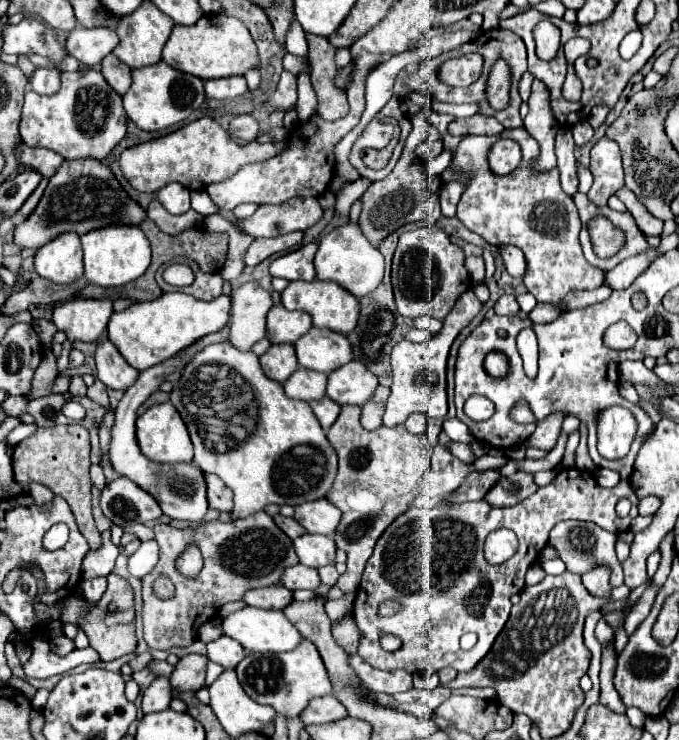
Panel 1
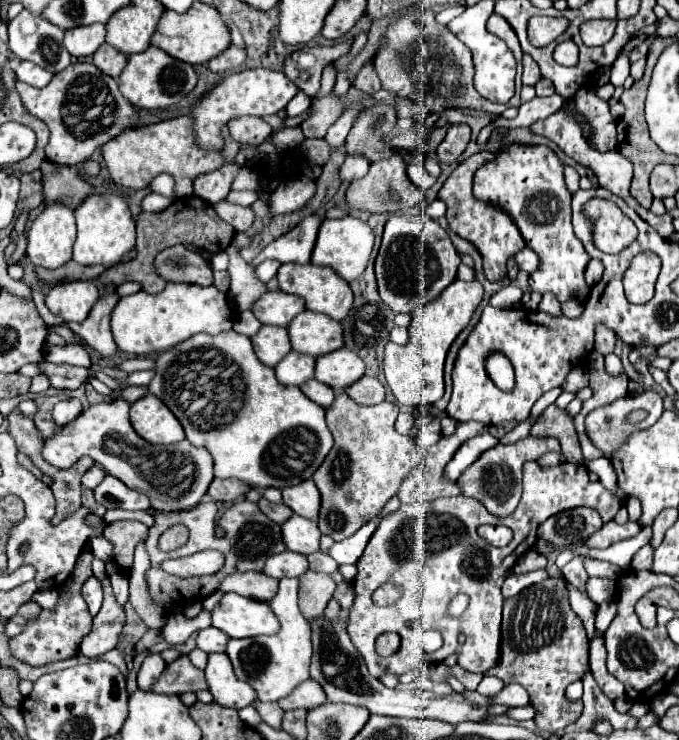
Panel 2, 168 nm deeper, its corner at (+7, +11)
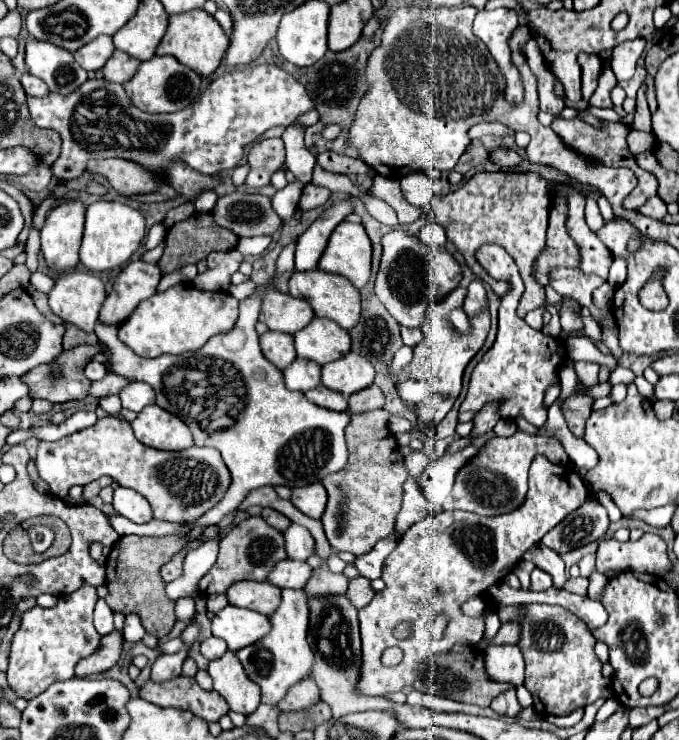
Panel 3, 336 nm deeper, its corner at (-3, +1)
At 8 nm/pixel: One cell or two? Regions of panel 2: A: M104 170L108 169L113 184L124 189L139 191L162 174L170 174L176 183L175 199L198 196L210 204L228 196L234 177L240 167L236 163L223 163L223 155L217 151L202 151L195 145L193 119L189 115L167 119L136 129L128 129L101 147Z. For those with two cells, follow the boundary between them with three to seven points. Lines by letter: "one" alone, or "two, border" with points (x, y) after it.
A: two, border (223, 163), (216, 170), (200, 174), (194, 179), (192, 182), (193, 194)

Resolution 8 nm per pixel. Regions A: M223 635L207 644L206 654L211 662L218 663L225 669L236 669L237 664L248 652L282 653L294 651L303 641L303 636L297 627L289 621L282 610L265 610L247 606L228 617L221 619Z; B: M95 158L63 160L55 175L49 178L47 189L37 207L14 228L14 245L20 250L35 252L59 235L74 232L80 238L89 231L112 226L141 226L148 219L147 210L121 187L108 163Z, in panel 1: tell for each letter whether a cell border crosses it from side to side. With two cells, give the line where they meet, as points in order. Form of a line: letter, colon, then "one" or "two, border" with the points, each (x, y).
A: two, border (223, 634), (234, 638), (247, 652)
B: one

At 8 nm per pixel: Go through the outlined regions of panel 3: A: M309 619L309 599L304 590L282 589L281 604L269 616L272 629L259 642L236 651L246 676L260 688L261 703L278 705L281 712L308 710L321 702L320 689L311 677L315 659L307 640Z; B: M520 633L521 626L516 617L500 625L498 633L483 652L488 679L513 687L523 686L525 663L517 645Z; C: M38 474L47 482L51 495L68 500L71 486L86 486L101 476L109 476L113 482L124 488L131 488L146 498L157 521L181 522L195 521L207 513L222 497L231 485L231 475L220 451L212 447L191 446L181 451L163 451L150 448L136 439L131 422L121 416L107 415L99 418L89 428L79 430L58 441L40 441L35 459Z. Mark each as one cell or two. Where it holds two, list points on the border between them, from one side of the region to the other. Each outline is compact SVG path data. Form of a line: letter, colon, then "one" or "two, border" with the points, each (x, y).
A: two, border (310, 677), (297, 682), (278, 704)
B: two, border (489, 645), (505, 643), (516, 645)
C: one

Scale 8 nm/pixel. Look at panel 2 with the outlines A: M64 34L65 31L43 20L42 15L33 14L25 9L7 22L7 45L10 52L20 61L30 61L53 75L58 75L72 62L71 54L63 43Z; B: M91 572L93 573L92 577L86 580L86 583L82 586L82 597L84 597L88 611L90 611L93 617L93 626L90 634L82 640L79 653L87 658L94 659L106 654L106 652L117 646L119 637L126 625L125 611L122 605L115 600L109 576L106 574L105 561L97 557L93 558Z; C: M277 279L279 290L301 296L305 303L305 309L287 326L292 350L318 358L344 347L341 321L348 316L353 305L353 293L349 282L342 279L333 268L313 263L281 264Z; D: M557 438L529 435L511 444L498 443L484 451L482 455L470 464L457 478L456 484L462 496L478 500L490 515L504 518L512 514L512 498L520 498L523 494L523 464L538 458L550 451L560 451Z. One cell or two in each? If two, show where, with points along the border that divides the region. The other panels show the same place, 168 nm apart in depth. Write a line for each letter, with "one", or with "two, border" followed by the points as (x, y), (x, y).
A: one
B: two, border (92, 575), (97, 578), (102, 587), (102, 603), (95, 617)
C: two, border (305, 309), (320, 311), (340, 321)
D: one

